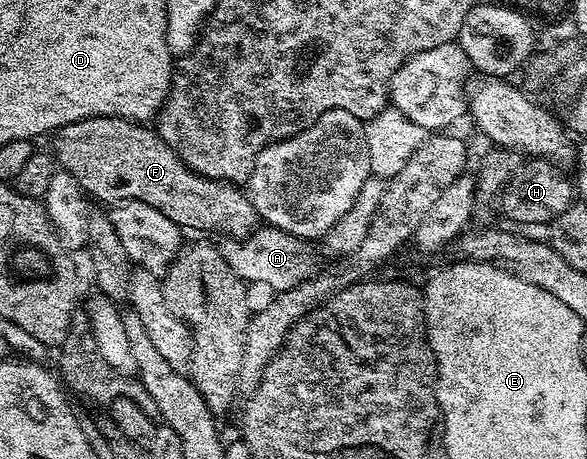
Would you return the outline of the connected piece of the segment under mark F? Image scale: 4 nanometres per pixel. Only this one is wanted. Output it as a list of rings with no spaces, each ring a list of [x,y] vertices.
[[[89,117],[76,123],[68,123],[57,130],[58,142],[52,146],[57,164],[65,172],[72,174],[80,187],[91,198],[109,203],[139,201],[148,203],[148,207],[156,207],[160,215],[168,215],[172,223],[183,231],[203,229],[206,233],[223,233],[226,239],[245,239],[259,228],[260,218],[256,207],[250,201],[249,192],[245,188],[234,185],[231,181],[208,179],[204,175],[194,173],[164,143],[164,139],[149,124],[129,121],[123,117]]]

